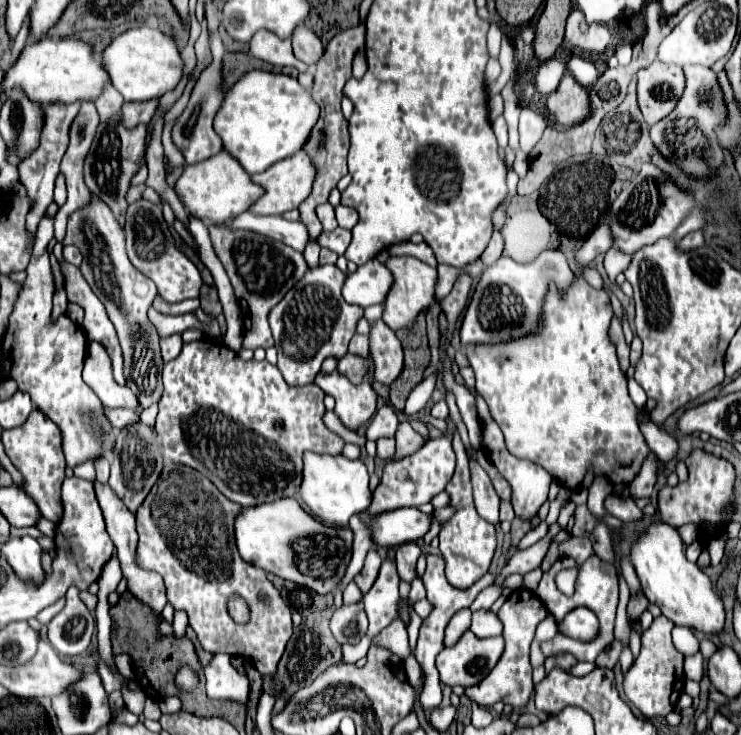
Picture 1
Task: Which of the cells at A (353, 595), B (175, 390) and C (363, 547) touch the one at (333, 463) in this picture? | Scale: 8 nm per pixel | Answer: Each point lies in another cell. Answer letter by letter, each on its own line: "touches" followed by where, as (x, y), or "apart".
A: apart
B: touches (303, 465)
C: touches (352, 516)

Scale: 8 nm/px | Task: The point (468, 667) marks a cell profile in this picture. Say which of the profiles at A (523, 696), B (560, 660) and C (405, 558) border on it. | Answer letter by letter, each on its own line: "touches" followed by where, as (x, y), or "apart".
A: touches (493, 667)
B: apart
C: apart

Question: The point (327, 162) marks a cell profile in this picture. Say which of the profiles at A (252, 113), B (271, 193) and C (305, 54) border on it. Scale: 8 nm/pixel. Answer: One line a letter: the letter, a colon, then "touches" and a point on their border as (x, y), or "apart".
A: touches (319, 116)
B: touches (314, 180)
C: touches (321, 57)

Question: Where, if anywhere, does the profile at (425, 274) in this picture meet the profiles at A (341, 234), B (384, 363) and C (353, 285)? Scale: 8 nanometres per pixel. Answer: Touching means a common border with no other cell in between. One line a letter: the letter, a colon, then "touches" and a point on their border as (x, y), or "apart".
A: apart
B: touches (388, 326)
C: touches (393, 281)

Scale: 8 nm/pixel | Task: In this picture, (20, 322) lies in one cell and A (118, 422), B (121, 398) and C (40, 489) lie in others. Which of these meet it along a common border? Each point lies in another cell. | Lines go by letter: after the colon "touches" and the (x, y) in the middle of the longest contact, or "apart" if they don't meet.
A: touches (107, 419)
B: touches (84, 380)
C: touches (60, 432)

